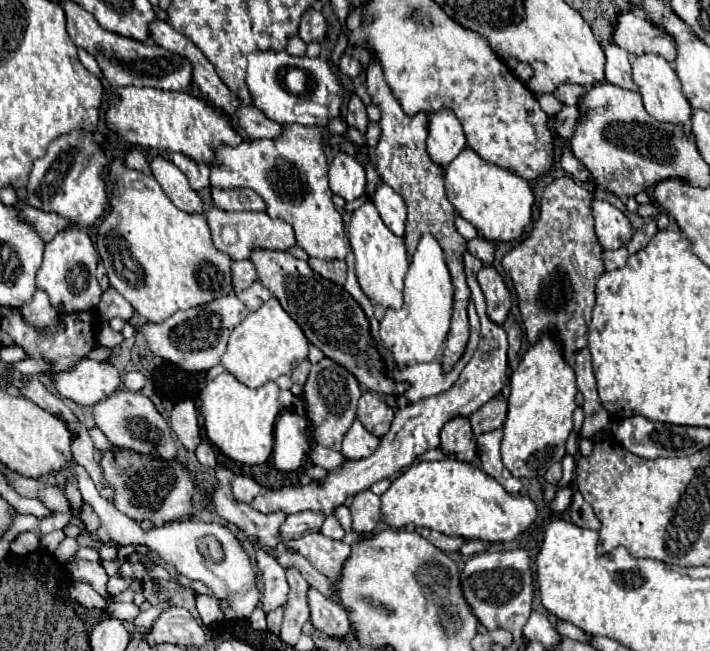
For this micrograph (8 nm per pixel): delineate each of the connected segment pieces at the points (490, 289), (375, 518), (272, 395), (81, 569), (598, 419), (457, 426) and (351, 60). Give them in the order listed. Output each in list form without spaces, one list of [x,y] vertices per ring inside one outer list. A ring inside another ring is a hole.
[[[483,265],[477,279],[479,279],[481,291],[483,291],[485,301],[487,301],[489,319],[497,325],[503,325],[507,315],[509,315],[509,309],[511,309],[511,293],[507,291],[501,275],[497,273],[495,267]]]
[[[361,491],[353,497],[351,505],[351,519],[353,519],[353,531],[373,531],[381,519],[379,509],[379,497],[371,491]]]
[[[225,371],[203,387],[201,413],[205,417],[205,431],[221,453],[237,463],[261,465],[273,451],[273,429],[281,413],[279,387],[277,383],[269,381],[259,389],[249,389]]]
[[[75,559],[75,561],[67,563],[67,571],[71,573],[73,581],[89,583],[97,593],[101,593],[103,597],[109,597],[109,593],[105,589],[109,575],[105,573],[105,569],[99,563],[85,561],[85,559]]]
[[[571,177],[551,181],[539,201],[539,219],[531,235],[503,257],[503,271],[513,279],[519,297],[519,311],[527,329],[527,341],[535,343],[539,333],[553,331],[563,343],[563,355],[577,375],[577,389],[583,393],[585,421],[581,437],[591,437],[609,425],[609,413],[603,409],[591,369],[587,349],[587,325],[595,305],[595,283],[603,275],[603,247],[597,241],[591,213],[593,195]]]
[[[455,417],[441,429],[441,449],[461,461],[471,461],[475,455],[475,441],[471,435],[469,419]]]
[[[345,53],[345,55],[341,57],[339,71],[345,73],[345,75],[349,75],[349,77],[357,77],[357,75],[361,73],[361,65],[359,65],[359,61],[357,61],[355,57],[351,57],[351,55]]]

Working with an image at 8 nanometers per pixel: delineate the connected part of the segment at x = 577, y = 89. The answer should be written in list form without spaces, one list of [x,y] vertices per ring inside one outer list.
[[[559,85],[553,95],[563,103],[563,105],[575,105],[577,99],[585,93],[585,87],[581,85]]]

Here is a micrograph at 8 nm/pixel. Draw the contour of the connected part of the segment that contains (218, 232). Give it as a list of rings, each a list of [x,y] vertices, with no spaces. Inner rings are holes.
[[[211,207],[207,213],[207,223],[211,229],[213,245],[227,253],[231,259],[249,259],[255,249],[271,249],[271,251],[287,251],[295,245],[295,235],[291,225],[281,219],[271,219],[267,213],[255,211],[229,212],[217,207]],[[235,233],[235,235],[233,235]]]

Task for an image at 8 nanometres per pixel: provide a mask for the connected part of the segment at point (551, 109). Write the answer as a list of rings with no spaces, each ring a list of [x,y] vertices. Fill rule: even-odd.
[[[547,93],[547,95],[537,97],[537,101],[539,101],[539,107],[545,111],[545,115],[547,115],[547,117],[553,117],[553,115],[561,109],[561,103],[559,103],[555,97],[551,97],[549,93]]]

